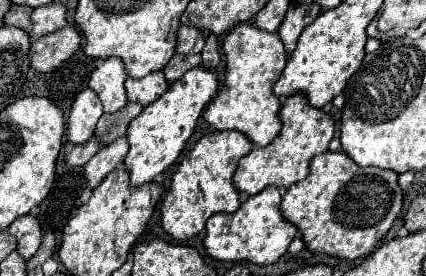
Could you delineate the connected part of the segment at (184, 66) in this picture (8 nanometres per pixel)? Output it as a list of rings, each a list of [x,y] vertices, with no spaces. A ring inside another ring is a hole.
[[[174,54],[172,60],[166,64],[164,68],[164,74],[166,74],[166,80],[168,82],[174,82],[178,80],[184,72],[188,72],[190,68],[194,66],[200,66],[202,62],[202,56],[200,54],[190,54],[190,56],[184,56],[184,54]]]

